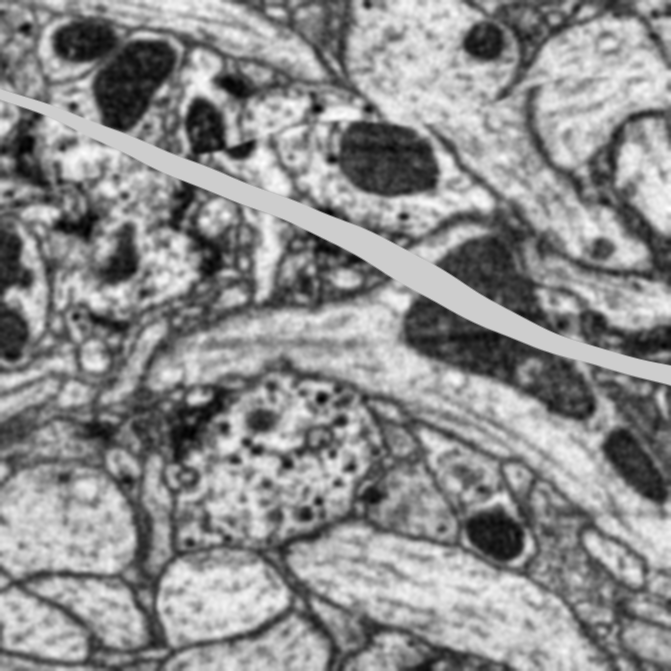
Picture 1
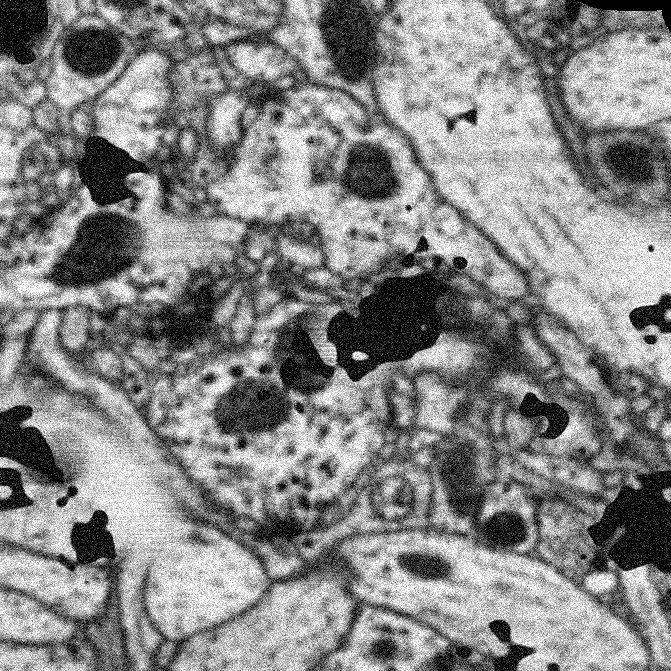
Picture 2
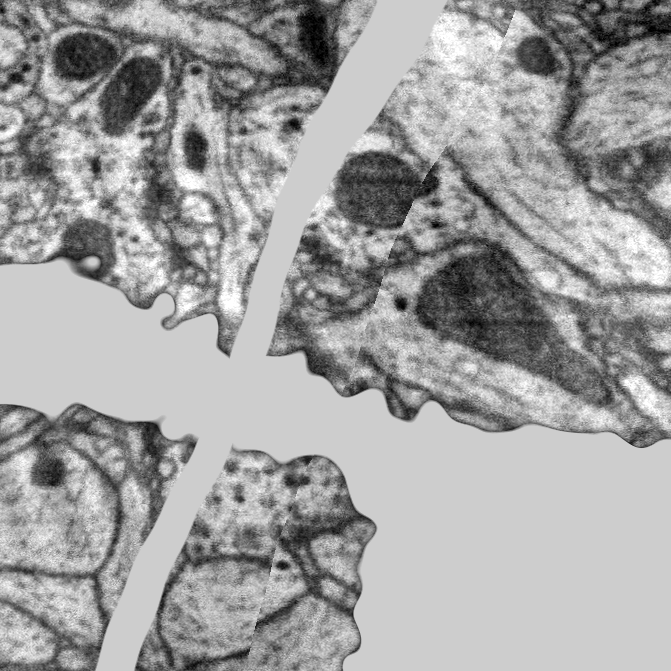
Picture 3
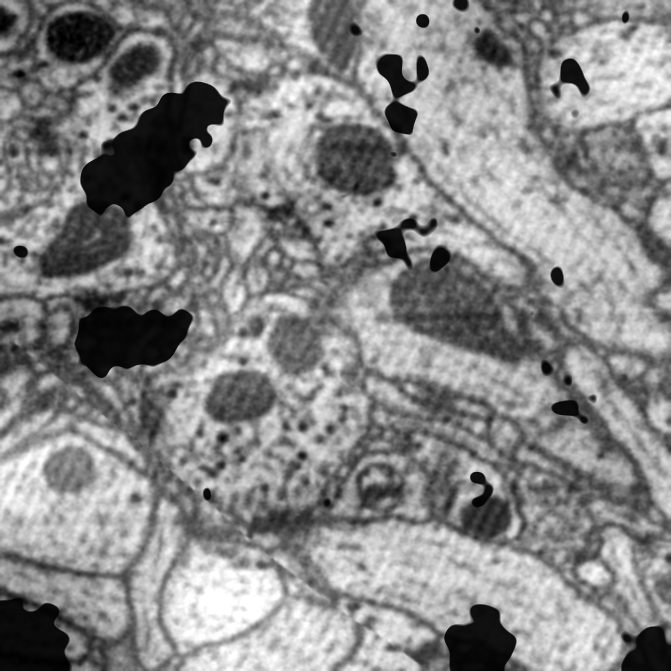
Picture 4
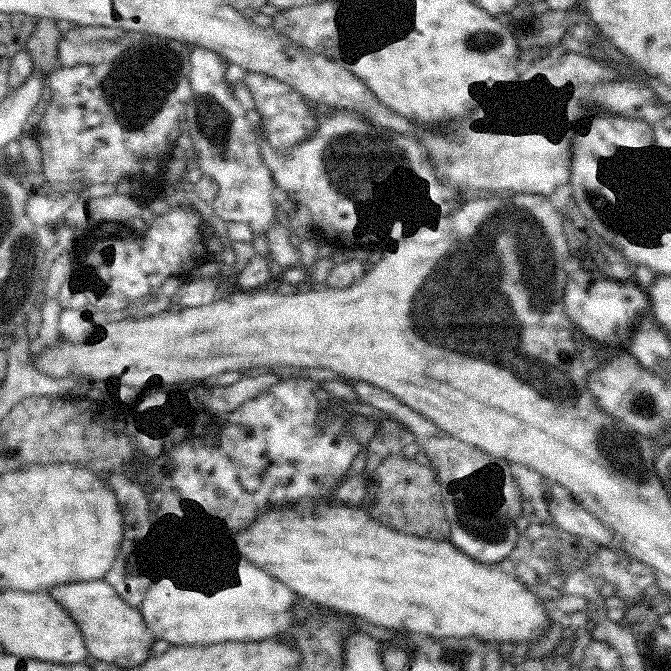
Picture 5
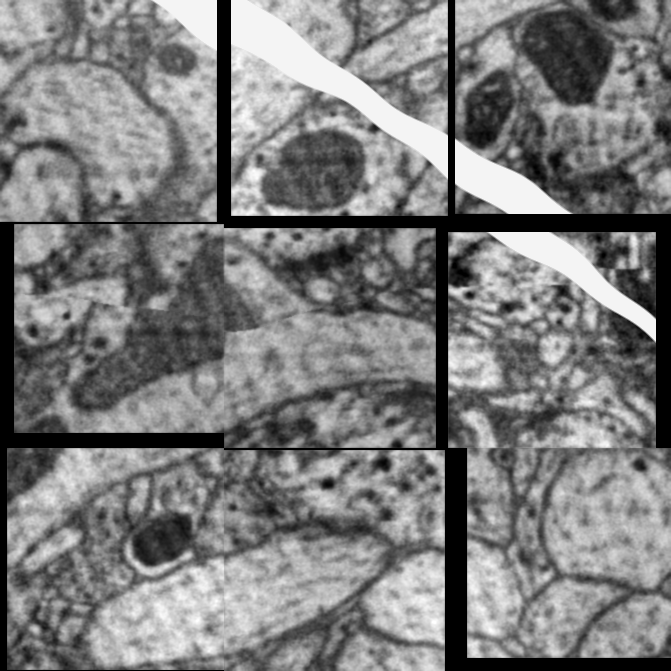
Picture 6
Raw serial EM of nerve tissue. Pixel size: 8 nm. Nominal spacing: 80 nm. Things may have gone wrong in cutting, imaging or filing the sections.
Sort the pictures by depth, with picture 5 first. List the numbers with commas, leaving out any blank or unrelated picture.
5, 6, 1, 3, 4, 2

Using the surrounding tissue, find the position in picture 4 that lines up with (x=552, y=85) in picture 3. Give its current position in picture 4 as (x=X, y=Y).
(x=504, y=73)

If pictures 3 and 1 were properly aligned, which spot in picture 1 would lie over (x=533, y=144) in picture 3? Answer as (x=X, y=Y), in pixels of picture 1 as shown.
(x=522, y=130)

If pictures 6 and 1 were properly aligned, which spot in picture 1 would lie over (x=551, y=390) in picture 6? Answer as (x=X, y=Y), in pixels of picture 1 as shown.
(x=89, y=397)

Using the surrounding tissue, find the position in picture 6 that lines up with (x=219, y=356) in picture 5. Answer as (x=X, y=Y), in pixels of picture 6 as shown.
(x=417, y=368)

